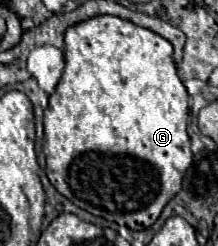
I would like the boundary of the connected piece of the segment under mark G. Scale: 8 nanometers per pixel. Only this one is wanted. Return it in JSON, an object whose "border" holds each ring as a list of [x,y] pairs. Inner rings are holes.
{"border":[[[96,16],[96,18],[84,20],[84,22],[66,30],[64,58],[66,58],[64,74],[62,74],[54,94],[50,94],[50,104],[44,112],[44,146],[42,146],[42,152],[46,156],[46,176],[48,176],[50,184],[62,196],[66,196],[72,204],[76,204],[78,208],[88,210],[90,214],[106,218],[106,220],[116,222],[120,226],[128,226],[132,230],[146,230],[148,226],[152,226],[156,222],[156,218],[160,216],[166,202],[178,194],[184,172],[192,164],[190,138],[186,132],[190,96],[188,96],[182,80],[178,78],[178,72],[176,72],[176,66],[172,60],[172,44],[166,38],[158,36],[156,32],[142,28],[142,26],[136,26],[128,20],[122,20],[116,16]]]}

